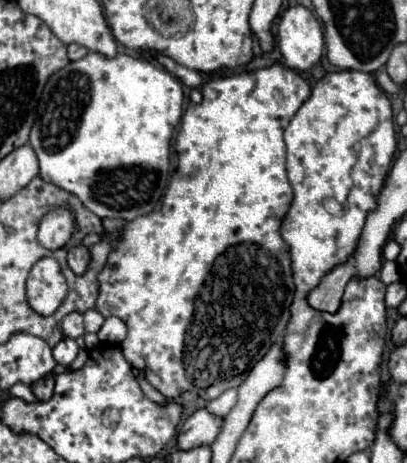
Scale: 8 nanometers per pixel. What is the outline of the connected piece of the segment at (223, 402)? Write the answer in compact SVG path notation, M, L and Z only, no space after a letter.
M231 389L231 391L225 391L219 399L213 399L207 403L207 411L211 411L211 415L219 415L219 417L225 417L233 405L237 403L237 389Z

